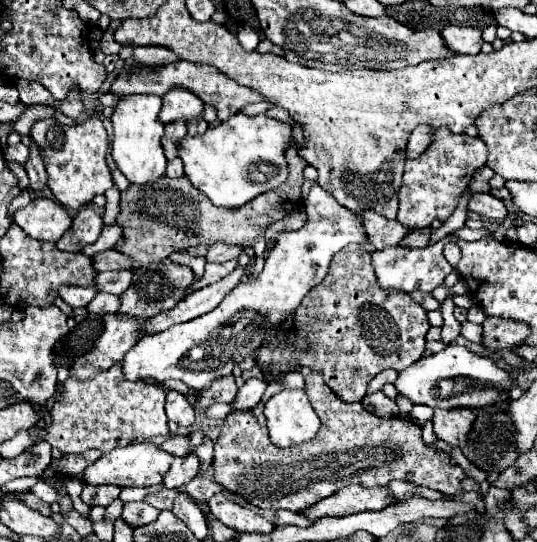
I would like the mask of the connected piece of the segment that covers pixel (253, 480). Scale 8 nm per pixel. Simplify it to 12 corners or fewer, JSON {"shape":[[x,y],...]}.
{"shape":[[305,392],[315,440],[273,446],[253,412],[225,418],[217,484],[303,512],[349,484],[463,492],[421,428]]}

